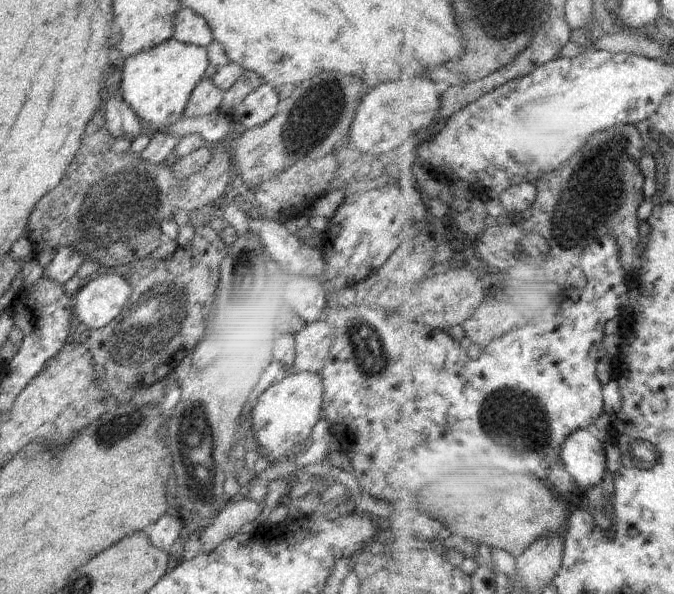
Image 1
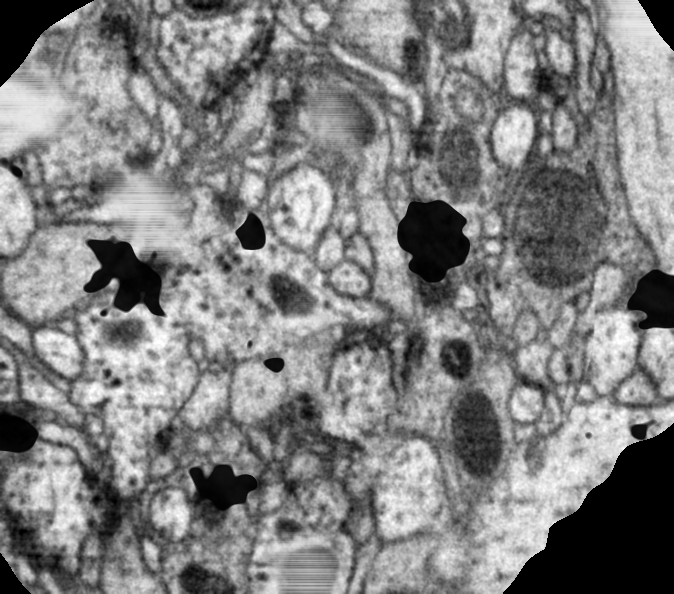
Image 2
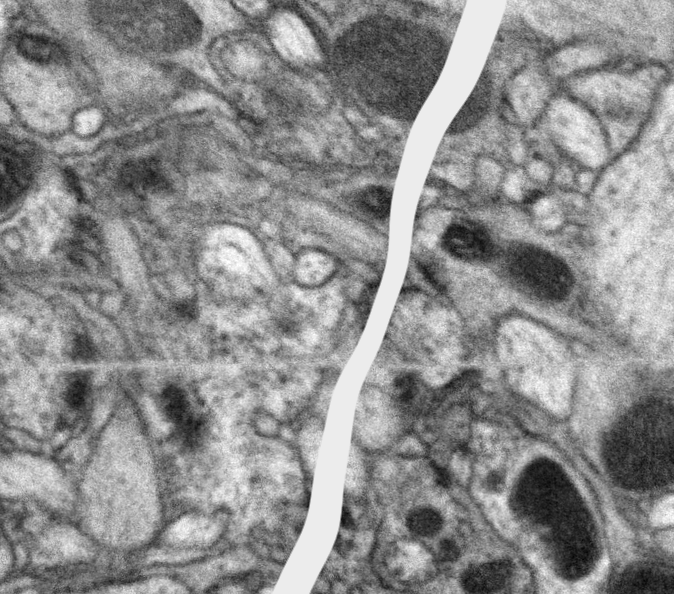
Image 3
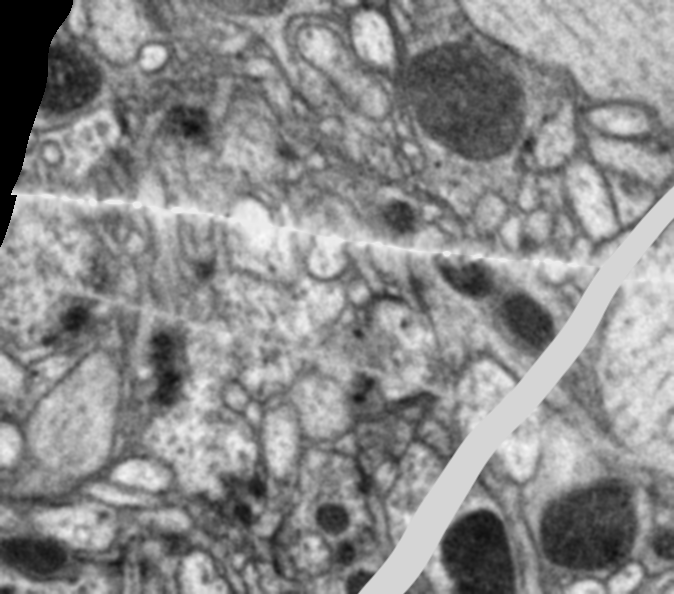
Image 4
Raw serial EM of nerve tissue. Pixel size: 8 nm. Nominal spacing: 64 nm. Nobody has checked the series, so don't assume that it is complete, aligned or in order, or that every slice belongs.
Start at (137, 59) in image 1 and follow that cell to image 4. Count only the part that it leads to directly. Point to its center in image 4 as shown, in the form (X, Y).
(588, 195)

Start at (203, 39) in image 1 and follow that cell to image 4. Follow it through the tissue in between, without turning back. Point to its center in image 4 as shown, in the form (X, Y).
(632, 200)

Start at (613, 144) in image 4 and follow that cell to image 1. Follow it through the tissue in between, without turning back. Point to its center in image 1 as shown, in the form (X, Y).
(145, 11)

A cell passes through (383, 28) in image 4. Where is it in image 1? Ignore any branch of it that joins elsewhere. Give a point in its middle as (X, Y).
(101, 302)

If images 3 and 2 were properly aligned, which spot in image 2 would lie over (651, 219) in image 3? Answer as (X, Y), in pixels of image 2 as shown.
(593, 470)

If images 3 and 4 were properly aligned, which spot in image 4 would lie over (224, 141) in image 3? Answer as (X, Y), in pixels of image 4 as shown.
(271, 115)

